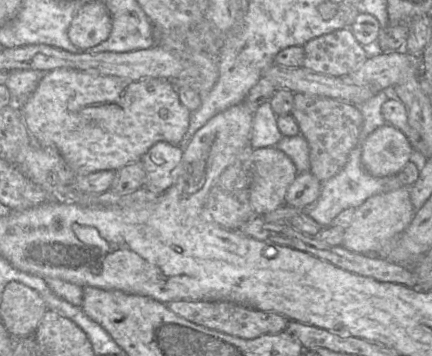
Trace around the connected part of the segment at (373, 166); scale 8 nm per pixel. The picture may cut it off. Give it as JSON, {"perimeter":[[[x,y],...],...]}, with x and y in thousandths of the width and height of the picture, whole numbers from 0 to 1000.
{"perimeter":[[[898,346],[856,374],[838,404],[838,461],[868,497],[917,492],[949,447],[956,416],[944,388]]]}

